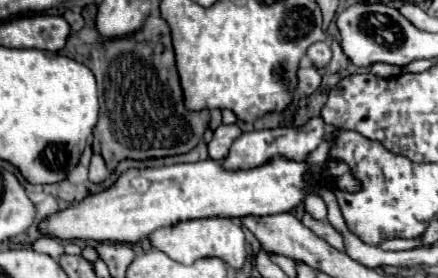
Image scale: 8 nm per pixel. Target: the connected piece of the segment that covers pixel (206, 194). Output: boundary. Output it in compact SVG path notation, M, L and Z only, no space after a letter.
M276 157L270 163L244 171L228 171L220 161L200 161L200 163L182 163L182 165L166 165L158 169L128 169L124 171L108 189L88 195L82 201L60 209L38 223L38 231L42 235L50 235L56 239L84 239L84 241L116 241L116 243L136 243L142 237L148 237L152 231L160 227L168 227L188 219L208 219L208 217L266 217L276 213L286 213L304 201L306 183L302 175L306 173L306 163L288 161L284 157Z

